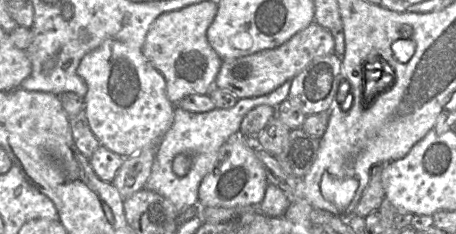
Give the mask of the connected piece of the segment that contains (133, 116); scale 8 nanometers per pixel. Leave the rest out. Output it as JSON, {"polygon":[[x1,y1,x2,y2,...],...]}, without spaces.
{"polygon":[[114,39,105,40,98,48,86,54,80,61,77,74,87,85,84,109,89,126,100,144,123,158,140,150,158,145,173,123,175,104,166,95,166,82,145,58,141,49,130,47]]}

